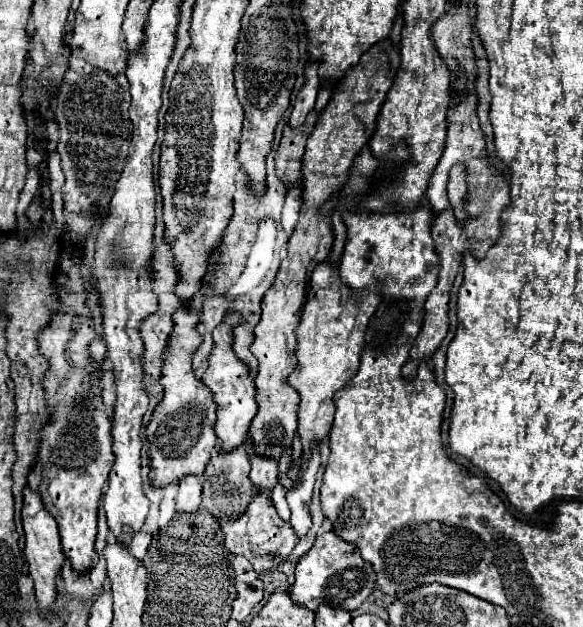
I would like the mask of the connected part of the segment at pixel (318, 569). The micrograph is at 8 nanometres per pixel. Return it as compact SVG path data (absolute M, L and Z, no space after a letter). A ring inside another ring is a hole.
M333 531L323 533L315 539L315 545L309 549L307 555L301 557L295 569L295 583L291 585L291 599L307 607L311 611L317 611L319 605L339 607L345 611L353 611L361 607L361 603L371 595L375 589L375 571L365 563L359 555L359 551L351 545L341 541Z

